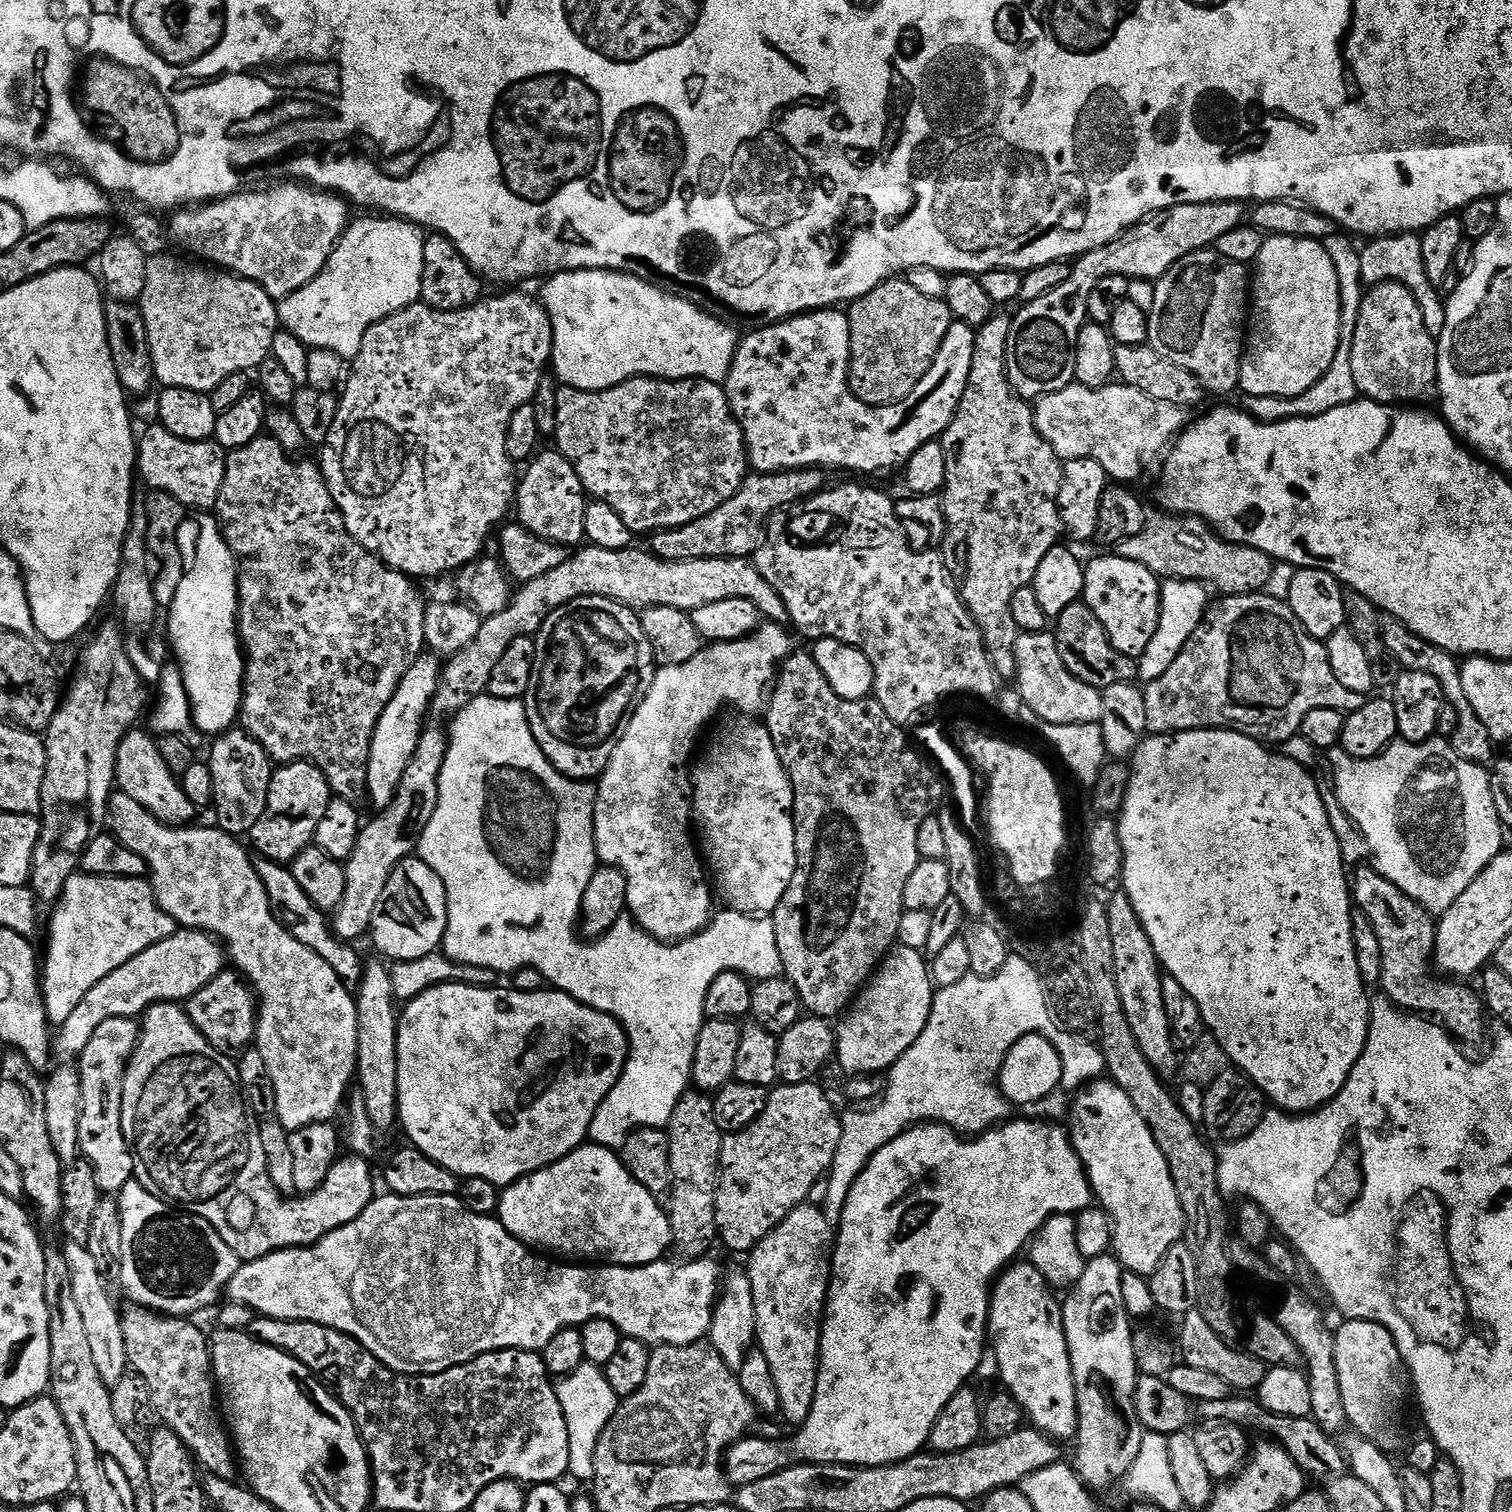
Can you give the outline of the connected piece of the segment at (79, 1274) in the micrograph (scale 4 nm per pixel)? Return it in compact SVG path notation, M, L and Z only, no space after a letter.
M65 1243L62 1251L66 1258L66 1266L70 1266L70 1286L74 1290L74 1298L82 1313L86 1325L86 1335L90 1341L90 1351L94 1363L98 1366L98 1374L102 1374L102 1382L114 1385L129 1371L130 1365L126 1354L126 1342L122 1334L122 1312L116 1309L112 1296L108 1293L109 1285L98 1272L97 1263L90 1250L83 1244Z

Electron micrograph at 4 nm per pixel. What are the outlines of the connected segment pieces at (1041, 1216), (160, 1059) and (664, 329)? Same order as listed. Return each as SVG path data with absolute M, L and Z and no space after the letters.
M1014 1120L981 1132L975 1138L965 1138L942 1124L918 1124L894 1138L894 1142L882 1146L882 1150L878 1150L878 1154L874 1154L874 1158L864 1167L846 1198L844 1212L838 1221L832 1254L832 1282L828 1285L828 1303L824 1305L824 1323L820 1330L820 1373L814 1406L806 1422L799 1425L797 1432L800 1433L793 1440L767 1440L760 1435L749 1434L733 1444L724 1457L724 1472L733 1486L741 1488L750 1482L758 1482L758 1478L770 1478L770 1474L778 1474L795 1463L843 1464L857 1468L897 1464L899 1460L908 1460L917 1455L923 1449L920 1447L928 1444L928 1436L946 1402L950 1402L956 1391L975 1377L976 1367L984 1356L988 1336L988 1305L994 1281L1019 1257L1016 1255L1020 1251L1025 1251L1026 1245L1049 1218L1054 1215L1071 1216L1094 1204L1092 1187L1084 1172L1084 1164L1072 1144L1071 1135L1056 1124L1043 1124L1040 1120Z
M179 1003L152 1005L142 1017L140 1041L135 1054L132 1055L132 1060L128 1064L126 1079L124 1080L124 1127L132 1130L132 1127L138 1124L136 1140L134 1136L135 1179L139 1180L141 1186L147 1192L156 1192L159 1189L173 1205L187 1210L191 1215L202 1217L206 1222L210 1222L210 1226L214 1226L214 1230L218 1230L218 1234L224 1239L226 1246L230 1246L232 1253L244 1262L257 1260L266 1254L277 1252L279 1248L306 1248L310 1244L317 1244L326 1234L354 1222L354 1218L358 1218L358 1214L362 1214L362 1210L366 1210L366 1206L370 1206L370 1202L378 1192L375 1182L372 1181L372 1168L368 1165L369 1161L365 1157L355 1154L345 1155L337 1160L336 1165L330 1170L330 1174L326 1174L326 1182L322 1182L322 1186L318 1190L301 1195L299 1198L285 1198L276 1189L274 1182L270 1180L260 1130L254 1130L254 1138L250 1138L250 1136L244 1138L246 1136L244 1134L244 1112L249 1108L249 1102L239 1083L237 1061L233 1057L224 1056L218 1050L214 1050L214 1046L210 1046L210 1042L206 1042L203 1034L196 1029L194 1022L190 1022L187 1011Z
M579 268L573 272L558 272L547 277L548 285L544 288L542 303L548 309L548 317L552 319L552 358L551 371L556 379L565 388L577 388L579 392L601 392L607 388L618 386L635 376L657 376L660 380L709 380L715 384L723 385L728 378L728 371L736 353L738 335L721 317L712 315L699 303L677 296L675 292L649 280L639 280L628 272L608 272L605 268Z

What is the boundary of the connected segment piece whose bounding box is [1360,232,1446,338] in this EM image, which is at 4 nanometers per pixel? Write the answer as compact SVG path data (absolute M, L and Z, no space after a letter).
M1398 232L1395 236L1377 236L1369 239L1365 244L1368 245L1360 252L1360 276L1365 280L1365 285L1371 286L1382 284L1386 280L1393 280L1406 286L1406 290L1410 290L1410 294L1414 294L1414 298L1422 310L1426 330L1431 336L1440 337L1446 326L1446 310L1444 309L1446 300L1443 295L1440 297L1441 289L1432 284L1426 274L1419 235L1411 232Z

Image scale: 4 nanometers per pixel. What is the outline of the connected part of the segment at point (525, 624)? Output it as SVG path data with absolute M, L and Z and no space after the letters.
M584 546L576 550L581 552L569 554L562 566L554 566L554 570L538 574L538 578L523 581L513 593L506 610L483 617L474 642L470 642L470 646L458 654L447 657L440 673L440 685L432 699L431 715L447 721L461 712L471 700L485 695L490 686L490 677L494 674L494 666L498 666L498 658L506 654L506 649L518 638L535 637L542 622L546 622L554 610L574 602L579 596L601 596L633 610L674 606L674 610L689 614L698 610L698 606L706 606L710 602L746 598L754 602L761 617L771 623L781 626L789 623L786 602L782 602L774 586L762 578L751 559L742 556L707 556L689 560L663 560L661 556L653 556L651 551L644 549L643 552L636 547L602 550Z

